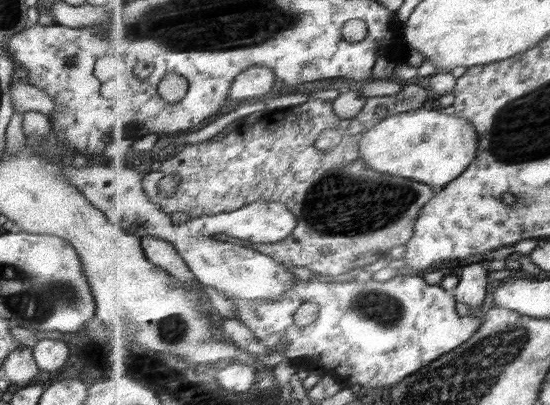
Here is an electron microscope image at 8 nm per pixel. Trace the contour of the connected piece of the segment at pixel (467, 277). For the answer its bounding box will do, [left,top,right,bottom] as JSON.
[454,263,490,308]

